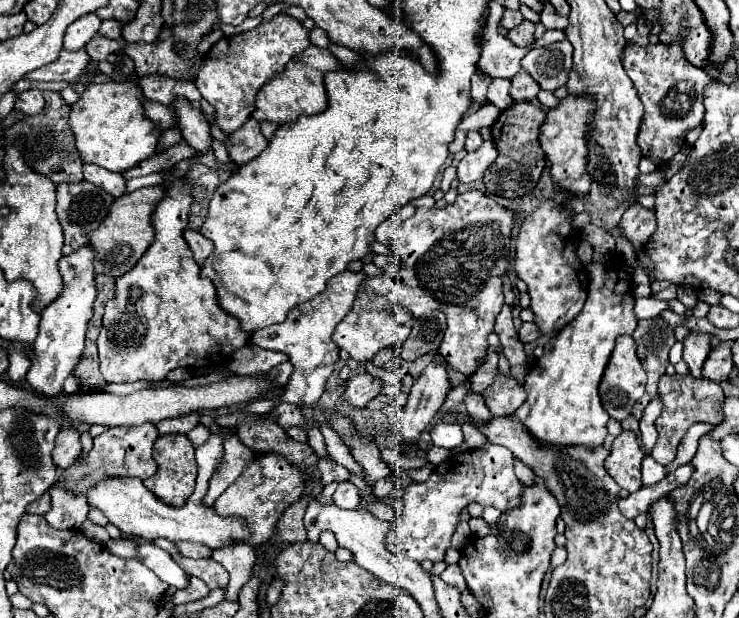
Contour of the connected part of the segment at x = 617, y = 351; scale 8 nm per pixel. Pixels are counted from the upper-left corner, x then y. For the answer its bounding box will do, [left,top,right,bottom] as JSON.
[600,335,646,421]

